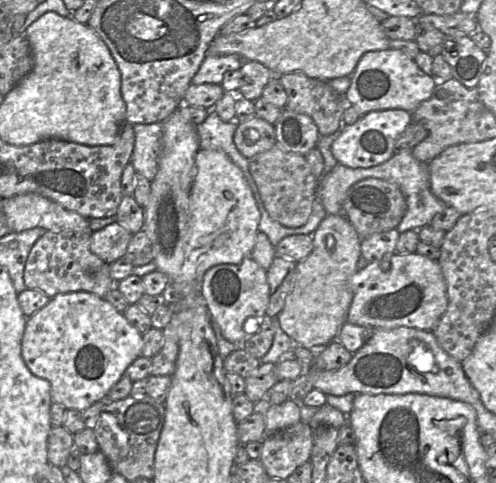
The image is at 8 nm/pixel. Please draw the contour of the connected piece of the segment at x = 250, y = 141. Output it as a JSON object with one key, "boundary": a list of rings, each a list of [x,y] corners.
{"boundary":[[[253,116],[239,123],[233,141],[239,152],[250,159],[276,144],[275,127],[266,120]]]}

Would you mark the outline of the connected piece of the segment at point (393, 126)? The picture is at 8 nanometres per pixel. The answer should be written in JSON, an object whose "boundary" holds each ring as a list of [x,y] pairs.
{"boundary":[[[403,109],[371,111],[351,125],[343,125],[332,143],[332,153],[339,164],[350,168],[369,168],[392,157],[399,136],[412,121],[412,113]]]}

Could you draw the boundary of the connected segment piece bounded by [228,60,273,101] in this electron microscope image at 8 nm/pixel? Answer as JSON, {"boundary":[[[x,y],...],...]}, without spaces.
{"boundary":[[[249,60],[239,69],[240,72],[240,88],[229,91],[235,100],[246,98],[255,101],[263,92],[273,73],[262,63]]]}

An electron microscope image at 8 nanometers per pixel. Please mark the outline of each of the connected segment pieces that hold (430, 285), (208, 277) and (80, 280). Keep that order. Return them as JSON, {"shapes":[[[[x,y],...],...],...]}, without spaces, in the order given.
{"shapes":[[[[416,252],[412,254],[394,253],[389,256],[388,261],[369,262],[365,268],[357,270],[356,273],[353,275],[352,289],[353,299],[349,307],[346,321],[351,324],[371,327],[373,329],[393,329],[396,327],[404,326],[419,330],[432,331],[448,305],[447,286],[438,260],[429,259],[425,256],[417,254]]],[[[251,257],[240,264],[218,264],[203,275],[201,297],[212,321],[215,321],[223,337],[235,344],[241,344],[248,336],[244,323],[247,319],[261,319],[269,303],[269,285],[266,270]]],[[[46,231],[33,245],[24,268],[28,289],[40,290],[49,298],[68,292],[85,291],[104,298],[115,286],[107,264],[90,250],[91,232]]]]}

